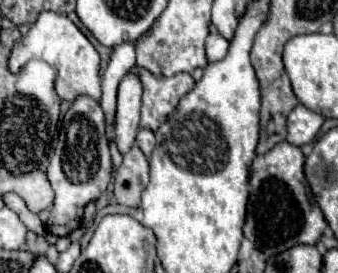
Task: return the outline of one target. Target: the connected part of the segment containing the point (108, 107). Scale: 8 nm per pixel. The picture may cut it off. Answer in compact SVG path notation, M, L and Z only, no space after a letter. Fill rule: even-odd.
M124 42L120 44L110 62L108 62L108 68L102 76L102 108L106 112L106 126L108 126L108 140L114 138L114 130L110 128L110 122L114 118L114 110L116 110L116 88L118 88L118 82L120 78L136 64L136 42Z

